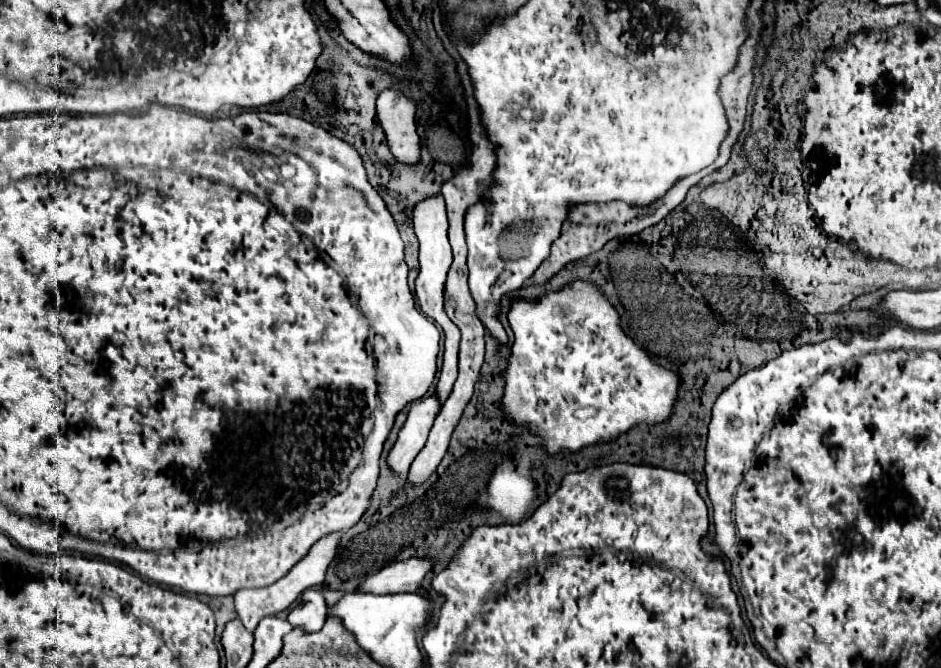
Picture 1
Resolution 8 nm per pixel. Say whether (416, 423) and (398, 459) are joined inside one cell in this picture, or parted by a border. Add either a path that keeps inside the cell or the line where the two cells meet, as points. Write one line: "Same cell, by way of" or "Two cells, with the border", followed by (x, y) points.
Same cell, by way of (410, 441)

